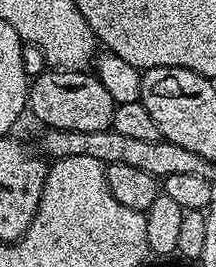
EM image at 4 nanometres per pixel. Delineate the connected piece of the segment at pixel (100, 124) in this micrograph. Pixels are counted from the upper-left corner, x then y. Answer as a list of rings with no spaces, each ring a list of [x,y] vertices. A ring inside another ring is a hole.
[[[46,70],[31,81],[28,89],[28,108],[44,123],[45,129],[106,130],[112,126],[116,105],[106,86],[88,70]]]

